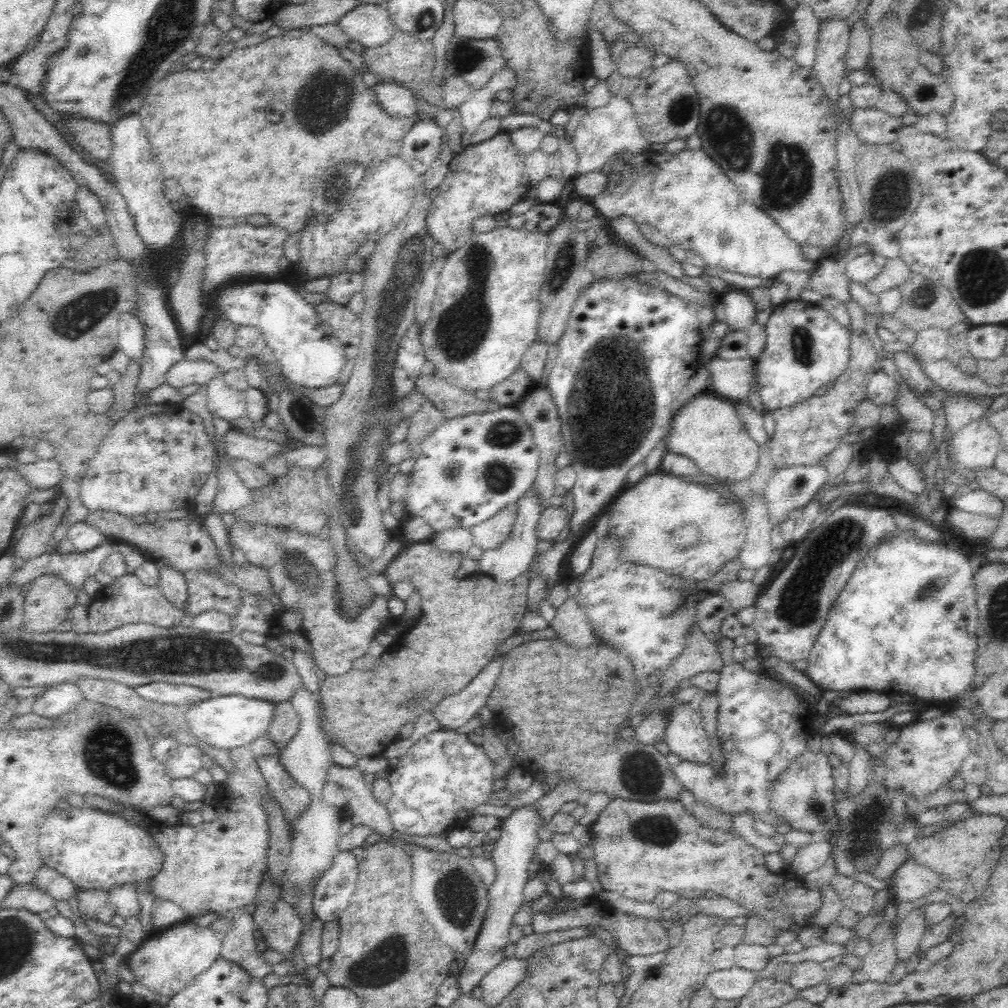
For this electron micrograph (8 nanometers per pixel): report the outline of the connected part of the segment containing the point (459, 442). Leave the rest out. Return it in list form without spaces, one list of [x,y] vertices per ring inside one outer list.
[[[502,406],[496,412],[471,413],[445,420],[415,452],[415,465],[407,474],[410,484],[404,500],[406,510],[410,516],[424,519],[432,527],[432,534],[436,534],[454,527],[471,529],[506,506],[517,504],[535,486],[540,453],[533,438],[522,414],[512,406]]]

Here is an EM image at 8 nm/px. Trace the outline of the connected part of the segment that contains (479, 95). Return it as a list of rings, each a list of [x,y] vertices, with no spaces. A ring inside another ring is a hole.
[[[500,71],[498,76],[493,76],[490,82],[480,90],[473,90],[472,96],[463,102],[459,107],[460,127],[460,145],[466,147],[471,144],[470,137],[482,122],[491,117],[491,104],[496,98],[496,94],[500,90],[513,90],[517,82],[514,82],[514,76],[510,78],[510,74],[504,74]]]

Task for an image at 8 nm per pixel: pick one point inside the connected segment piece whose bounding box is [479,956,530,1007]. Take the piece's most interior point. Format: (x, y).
(502, 981)

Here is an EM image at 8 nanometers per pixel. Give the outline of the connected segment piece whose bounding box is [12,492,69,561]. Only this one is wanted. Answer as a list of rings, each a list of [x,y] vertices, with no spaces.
[[[59,492],[48,510],[32,522],[22,537],[12,544],[16,556],[27,561],[52,551],[50,550],[51,538],[62,518],[62,512],[69,507],[67,502],[67,497]]]

